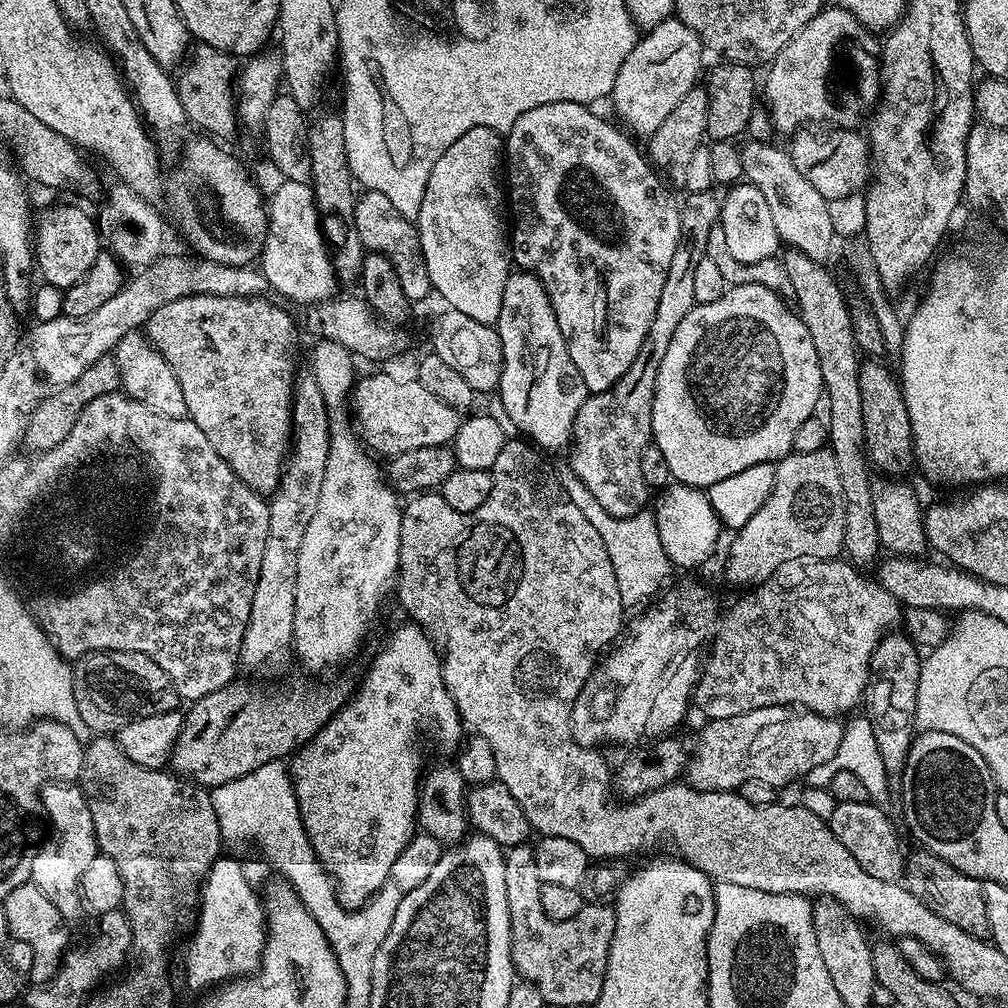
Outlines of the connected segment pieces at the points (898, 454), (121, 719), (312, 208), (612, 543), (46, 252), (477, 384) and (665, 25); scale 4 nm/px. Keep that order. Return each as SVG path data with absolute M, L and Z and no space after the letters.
M868 358L860 365L858 390L862 394L862 424L864 426L864 445L866 451L876 464L885 472L885 477L900 478L908 467L913 467L912 431L910 414L906 410L904 389L897 373L879 359Z
M91 652L81 656L72 664L72 681L74 682L74 703L78 706L78 714L82 714L82 722L86 722L89 730L96 734L115 734L120 727L134 718L142 718L159 712L174 712L178 708L176 687L172 680L146 654L137 652Z
M284 180L267 197L268 236L264 239L264 248L258 257L258 267L264 274L265 285L273 288L280 296L288 300L297 300L303 306L311 306L327 302L337 295L338 273L332 265L329 245L324 238L324 230L320 227L321 213L316 206L316 195L312 192L311 183L303 184L293 180Z
M571 470L561 471L559 477L560 485L566 494L570 494L570 502L574 502L574 506L586 514L590 526L602 534L606 554L610 554L610 562L614 566L614 578L618 578L618 594L622 594L622 602L625 606L632 606L643 600L651 601L665 587L664 579L674 572L674 565L663 549L653 513L645 510L633 516L612 516L598 504L598 498L594 498L594 494Z
M52 208L40 220L40 225L34 228L34 264L41 272L43 283L52 284L61 290L67 290L79 282L94 266L94 258L102 251L102 241L94 234L94 220L80 208Z
M445 307L443 311L437 314L436 321L433 322L432 329L428 332L429 338L432 339L431 351L438 358L442 358L442 362L458 370L458 374L462 374L462 378L470 382L473 393L495 393L500 386L504 361L502 342L495 327L491 324L474 322L474 318L466 318L462 310Z
M679 18L663 20L657 28L645 31L637 39L634 50L626 54L626 62L622 62L610 93L610 101L612 100L613 106L616 107L617 114L624 119L623 127L631 130L637 137L640 135L644 136L643 138L651 138L654 130L658 130L658 126L666 122L666 117L672 113L674 106L678 106L678 102L682 102L682 98L686 98L686 94L690 94L690 90L697 87L699 80L696 79L700 76L700 63L703 62L704 56L706 57L706 49L698 34L694 34L694 30L690 30L690 26L686 26Z

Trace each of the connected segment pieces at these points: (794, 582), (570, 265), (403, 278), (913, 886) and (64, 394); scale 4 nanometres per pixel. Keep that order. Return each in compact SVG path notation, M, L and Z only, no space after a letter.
M812 558L792 559L790 562L783 563L770 576L770 578L757 585L754 589L744 595L738 602L734 603L732 608L725 611L721 617L717 628L715 629L710 649L706 658L706 663L693 688L693 705L705 715L704 718L711 720L724 719L740 714L748 713L756 708L772 706L789 706L801 708L813 712L820 716L841 717L842 714L850 711L863 701L863 695L867 691L869 678L870 658L873 657L874 650L881 638L887 635L887 632L897 625L902 618L902 605L899 600L881 587L874 580L866 580L859 569L851 561L842 558L833 558L830 560L816 560Z
M550 102L546 106L534 106L534 110L526 110L526 114L522 114L522 118L518 118L518 122L514 122L514 126L506 133L506 200L510 205L510 256L517 269L534 272L543 282L554 306L558 326L568 341L570 358L574 358L574 366L578 366L578 374L582 374L582 382L586 382L589 393L605 392L613 388L622 378L622 374L630 370L634 358L638 358L638 350L642 350L642 342L646 342L650 322L654 322L654 314L658 310L658 298L662 294L662 285L666 282L666 270L670 270L674 250L678 250L680 241L680 204L672 197L673 189L656 177L657 169L641 149L640 152L636 149L632 142L633 137L623 127L615 128L610 121L603 120L598 113L592 111L596 110L587 104L574 102Z
M361 191L355 197L354 207L350 212L352 227L356 229L356 237L360 239L368 252L380 252L393 264L401 282L402 291L410 302L424 300L433 295L430 274L426 270L426 262L420 245L420 234L413 221L406 219L398 210L394 210L390 198L381 192Z
M919 850L907 857L906 867L902 877L903 883L924 904L934 909L946 922L954 922L958 930L966 930L966 934L988 936L988 923L986 922L986 898L982 898L983 883L972 876L962 874L950 862L938 858L930 851Z
M111 355L98 358L98 362L94 362L86 370L82 370L82 374L77 380L70 382L60 391L52 393L51 396L47 396L33 410L30 422L24 431L23 447L28 447L27 451L32 454L54 450L54 446L58 446L58 442L62 442L66 438L66 434L70 434L70 430L74 430L74 422L78 422L82 410L86 410L86 406L90 406L90 402L94 402L94 398L98 398L102 394L110 394L119 388L120 375L115 359Z

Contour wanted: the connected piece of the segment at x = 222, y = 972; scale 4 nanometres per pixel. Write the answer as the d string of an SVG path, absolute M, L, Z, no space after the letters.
M215 860L202 880L199 896L200 921L184 960L184 980L196 994L229 980L252 975L259 969L266 939L266 917L261 897L258 892L256 896L238 861Z

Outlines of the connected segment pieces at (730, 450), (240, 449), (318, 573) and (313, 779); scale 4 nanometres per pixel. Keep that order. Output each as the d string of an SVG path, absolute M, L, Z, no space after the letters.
M734 284L729 286L722 294L722 298L718 298L715 302L695 304L690 314L682 318L678 330L674 330L674 338L670 338L670 347L662 357L662 366L658 366L658 382L654 390L652 407L652 439L658 450L662 450L662 455L666 458L666 466L670 466L670 474L675 483L707 490L710 486L714 486L714 482L722 482L722 478L731 478L732 475L746 470L746 466L771 464L783 460L793 451L792 443L795 442L800 427L811 418L816 403L819 400L821 403L825 391L818 350L814 350L810 330L804 325L800 315L791 307L788 309L780 300L783 300L781 293L770 290L766 286Z
M210 293L194 294L193 296L183 296L182 298L174 298L174 302L166 302L162 306L158 306L158 310L154 310L148 316L146 325L146 335L148 340L162 354L162 358L166 358L166 362L170 362L170 370L174 370L174 378L178 378L178 386L182 386L182 398L186 398L186 410L188 411L187 419L193 420L198 426L198 430L202 430L202 434L206 434L206 439L210 441L210 446L214 446L214 450L218 450L218 458L222 458L226 462L226 466L230 466L230 470L234 470L234 474L238 474L238 478L242 482L246 482L246 486L250 486L255 492L261 494L271 494L275 492L280 485L280 475L284 473L284 465L290 455L290 445L292 442L292 394L294 391L294 381L297 379L296 372L296 324L292 321L292 316L284 308L279 308L276 304L267 304L264 298L254 296L215 296Z
M321 339L312 348L310 375L318 382L328 411L328 457L326 478L322 482L322 494L302 546L298 550L298 590L294 598L294 634L291 647L296 656L312 672L324 672L343 662L356 652L364 640L384 591L389 591L400 566L400 531L402 530L402 500L395 488L388 483L385 473L371 460L350 419L350 397L358 379L358 371L352 365L353 353L337 340Z
M415 622L407 623L402 625L401 628L393 630L392 637L384 644L384 649L373 658L372 665L369 666L368 673L365 674L364 681L360 684L360 689L357 692L353 691L349 695L348 699L341 704L339 710L316 731L315 736L307 744L303 745L290 760L290 775L304 832L310 838L310 846L314 850L314 854L319 858L320 865L332 877L332 883L336 886L336 897L340 899L345 908L353 910L361 908L375 892L380 890L383 884L389 883L394 862L398 862L398 854L402 854L402 850L406 850L406 846L412 841L412 837L417 835L416 809L420 807L422 767L420 768L420 748L416 745L416 732L422 731L424 727L428 727L432 732L440 732L441 742L446 747L453 748L453 750L461 747L466 736L466 725L461 720L460 712L456 709L452 695L448 693L447 686L444 684L444 666L437 645L434 640L434 645L432 645L432 640L428 637L431 635L421 628L419 624Z

